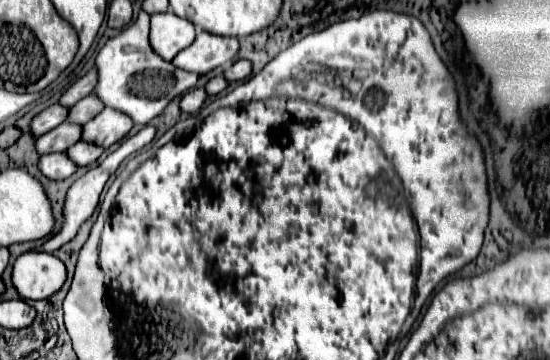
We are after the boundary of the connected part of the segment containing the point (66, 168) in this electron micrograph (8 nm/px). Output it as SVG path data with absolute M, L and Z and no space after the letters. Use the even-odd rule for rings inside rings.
M55 152L55 154L41 156L39 166L41 166L41 172L51 180L65 180L77 172L77 166L71 162L67 152Z

